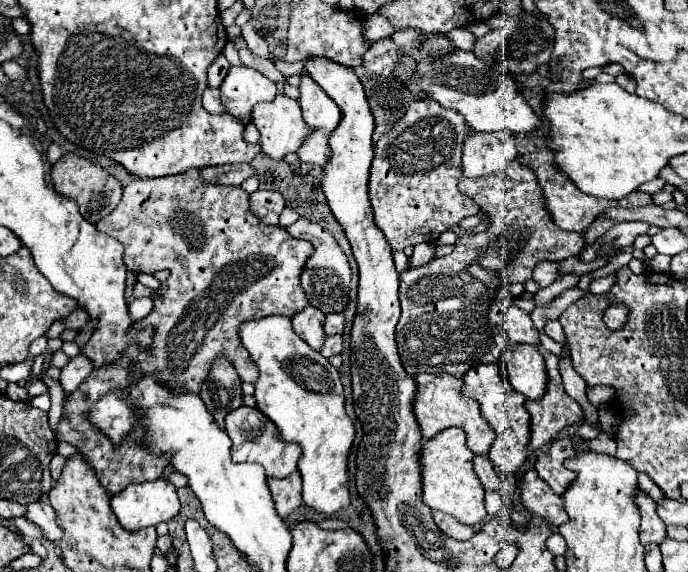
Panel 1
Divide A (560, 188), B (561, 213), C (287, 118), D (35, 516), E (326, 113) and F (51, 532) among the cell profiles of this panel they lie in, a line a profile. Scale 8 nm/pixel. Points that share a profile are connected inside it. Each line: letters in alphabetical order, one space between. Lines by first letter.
A B
C
D F
E

